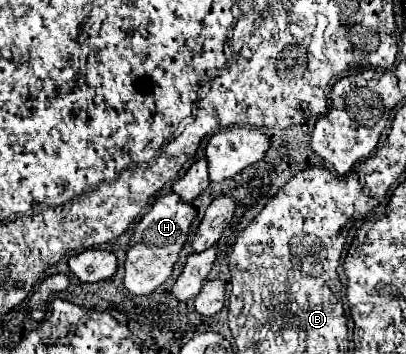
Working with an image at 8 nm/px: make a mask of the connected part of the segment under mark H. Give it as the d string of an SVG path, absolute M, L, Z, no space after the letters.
M167 193L155 199L151 209L139 219L131 233L131 245L123 265L123 285L133 295L153 293L169 275L187 241L187 231L195 217L195 209L183 203L177 193Z

